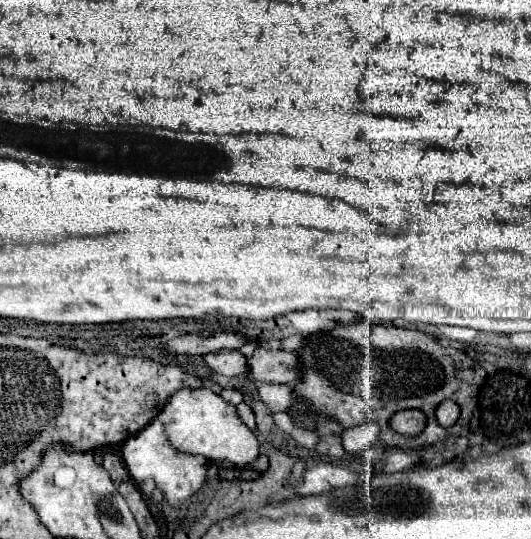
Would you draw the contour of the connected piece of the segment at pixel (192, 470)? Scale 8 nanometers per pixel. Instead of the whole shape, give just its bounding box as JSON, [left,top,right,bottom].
[123,420,207,506]

